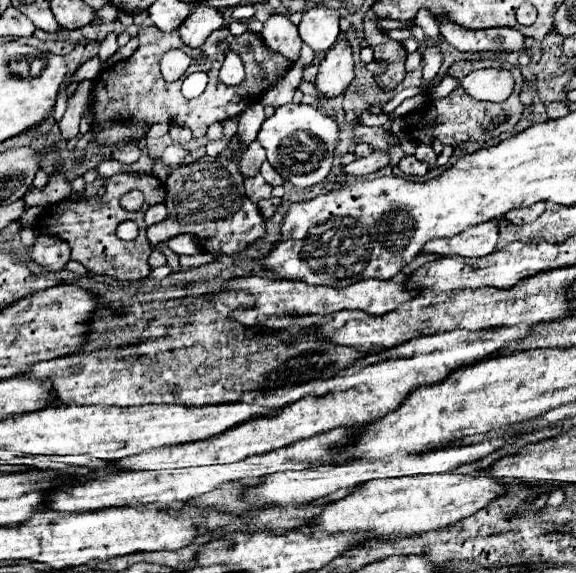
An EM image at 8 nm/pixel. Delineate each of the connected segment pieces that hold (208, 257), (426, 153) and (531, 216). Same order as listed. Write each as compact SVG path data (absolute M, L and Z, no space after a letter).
M197 253L193 257L181 257L181 267L187 269L187 267L201 267L201 265L207 265L207 263L213 263L217 261L217 257L213 257L211 253Z
M419 143L415 157L417 157L419 161L423 161L423 163L429 163L429 169L435 169L435 159L437 159L437 155L433 153L433 149L431 149L429 145Z
M535 203L533 207L523 207L523 209L517 209L517 211L509 211L509 215L505 215L505 219L513 225L525 225L525 223L533 223L543 211L545 211L545 203Z

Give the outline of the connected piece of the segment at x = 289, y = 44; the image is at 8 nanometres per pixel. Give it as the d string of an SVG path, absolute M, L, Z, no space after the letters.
M271 15L267 21L265 21L265 27L263 27L263 33L261 33L265 45L283 55L287 61L289 61L289 67L297 63L299 55L301 55L301 37L297 33L297 27L289 21L289 17L285 15Z

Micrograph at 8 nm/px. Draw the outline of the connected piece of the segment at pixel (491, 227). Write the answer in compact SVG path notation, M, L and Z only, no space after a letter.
M481 223L481 227L469 227L453 239L433 239L425 243L421 253L435 253L441 257L485 257L497 247L497 223Z

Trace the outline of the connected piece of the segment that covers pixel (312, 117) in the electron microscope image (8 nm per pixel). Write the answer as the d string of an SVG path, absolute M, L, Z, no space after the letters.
M283 105L275 111L273 117L265 119L257 141L267 151L267 161L273 169L295 187L311 187L323 183L331 171L335 157L339 127L333 119L323 115L311 105Z

